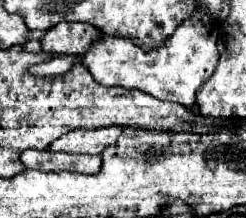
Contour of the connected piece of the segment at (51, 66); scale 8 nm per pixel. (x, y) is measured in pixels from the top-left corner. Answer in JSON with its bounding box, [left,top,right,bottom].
[30,55,78,77]

